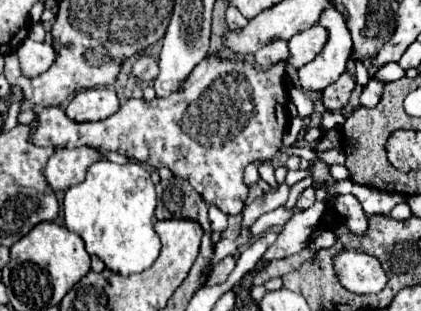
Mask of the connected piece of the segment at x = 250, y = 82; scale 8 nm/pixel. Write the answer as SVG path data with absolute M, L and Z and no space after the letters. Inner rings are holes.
M208 55L190 75L188 85L182 91L172 93L166 99L128 99L120 111L102 121L72 121L62 107L46 107L38 115L38 129L32 135L36 145L48 147L96 147L104 151L116 151L138 163L146 163L154 169L168 167L176 177L186 179L206 203L214 203L226 215L238 215L244 209L248 197L248 187L242 183L244 169L248 163L270 161L280 151L282 135L288 127L288 91L284 85L284 63L270 67L268 71L258 71L252 63L242 59L228 59L218 55Z

